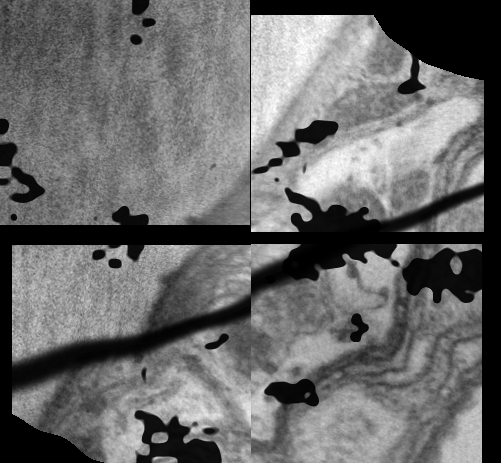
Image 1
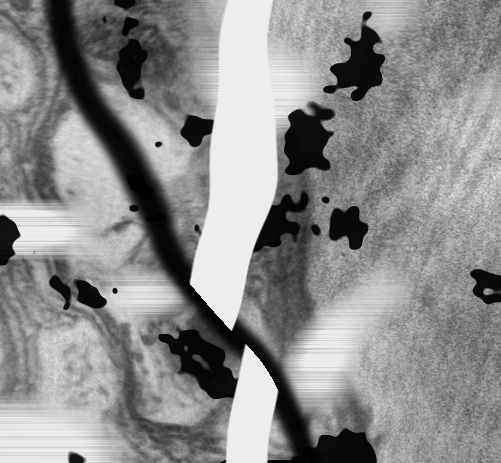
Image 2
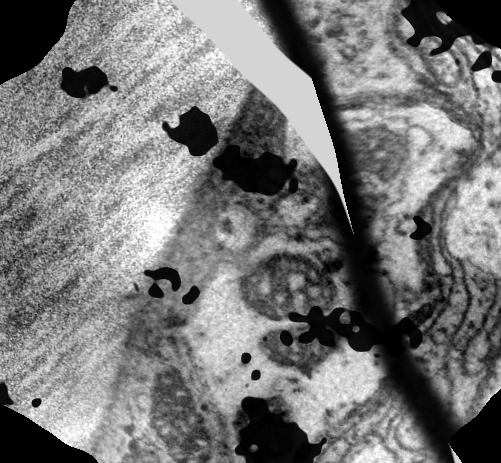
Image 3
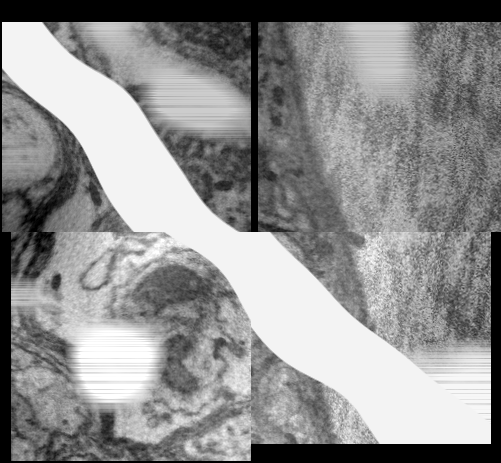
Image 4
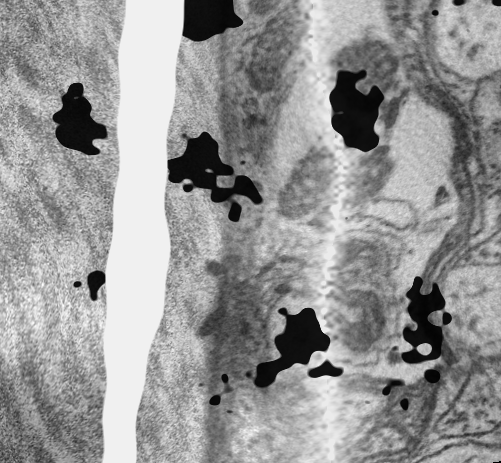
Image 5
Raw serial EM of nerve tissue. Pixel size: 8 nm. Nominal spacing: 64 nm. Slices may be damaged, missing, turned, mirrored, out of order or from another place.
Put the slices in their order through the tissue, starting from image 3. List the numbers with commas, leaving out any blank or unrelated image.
3, 2, 1, 5, 4

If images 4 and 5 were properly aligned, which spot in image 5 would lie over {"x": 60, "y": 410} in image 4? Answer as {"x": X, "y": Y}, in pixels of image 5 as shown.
{"x": 475, "y": 316}

